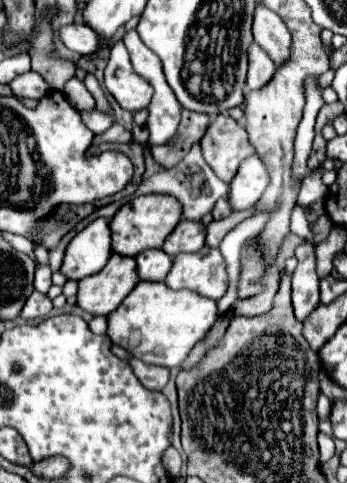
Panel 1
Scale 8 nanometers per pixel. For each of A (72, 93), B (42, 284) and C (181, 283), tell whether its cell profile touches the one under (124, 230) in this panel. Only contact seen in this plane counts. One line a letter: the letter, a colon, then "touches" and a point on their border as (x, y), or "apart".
A: apart
B: apart
C: apart

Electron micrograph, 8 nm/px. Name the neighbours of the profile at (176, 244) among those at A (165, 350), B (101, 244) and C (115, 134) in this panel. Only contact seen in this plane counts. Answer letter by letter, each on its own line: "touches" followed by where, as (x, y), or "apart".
A: apart
B: apart
C: apart

